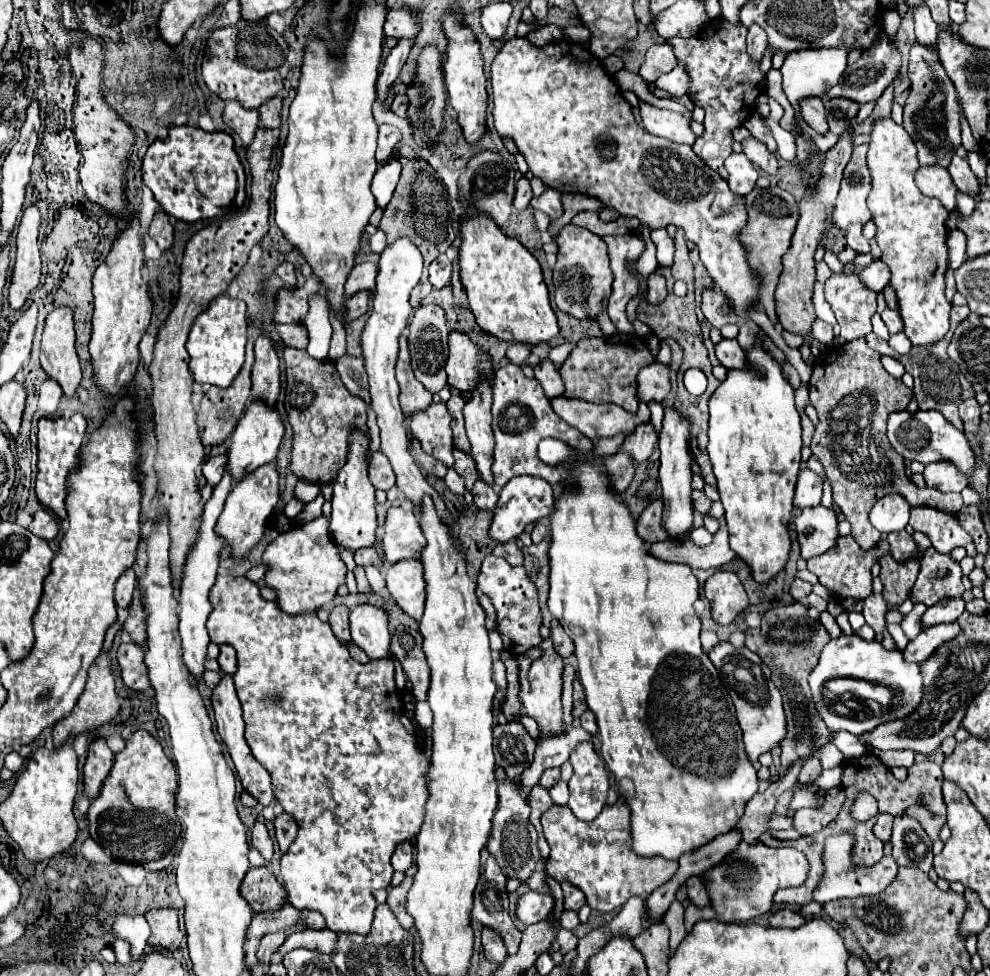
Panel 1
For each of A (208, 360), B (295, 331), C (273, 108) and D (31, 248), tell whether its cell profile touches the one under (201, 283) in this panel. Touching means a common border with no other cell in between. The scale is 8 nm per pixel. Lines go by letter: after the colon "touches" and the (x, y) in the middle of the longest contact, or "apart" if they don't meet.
A: touches (189, 333)
B: apart
C: touches (268, 128)
D: apart

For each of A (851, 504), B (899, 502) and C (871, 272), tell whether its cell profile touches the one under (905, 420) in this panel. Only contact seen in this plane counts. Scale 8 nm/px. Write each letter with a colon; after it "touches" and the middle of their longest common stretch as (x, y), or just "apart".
A: touches (888, 438)
B: apart
C: apart

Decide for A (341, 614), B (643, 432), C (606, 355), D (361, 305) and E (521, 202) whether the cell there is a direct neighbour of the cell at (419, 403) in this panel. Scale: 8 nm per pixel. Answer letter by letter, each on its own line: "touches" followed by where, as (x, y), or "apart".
A: apart
B: apart
C: apart
D: apart
E: apart

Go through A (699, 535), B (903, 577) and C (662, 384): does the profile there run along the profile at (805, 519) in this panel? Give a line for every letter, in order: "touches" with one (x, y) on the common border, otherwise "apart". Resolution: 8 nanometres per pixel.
A: apart
B: apart
C: apart

